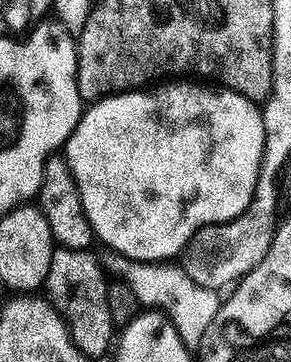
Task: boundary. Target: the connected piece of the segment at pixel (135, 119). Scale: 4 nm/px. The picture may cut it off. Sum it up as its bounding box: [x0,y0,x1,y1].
[65,80,266,263]

